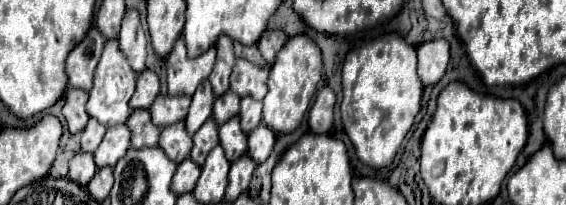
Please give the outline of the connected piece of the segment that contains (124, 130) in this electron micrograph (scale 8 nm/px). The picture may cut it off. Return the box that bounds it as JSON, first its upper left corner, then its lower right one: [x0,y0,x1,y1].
[93,124,131,168]

